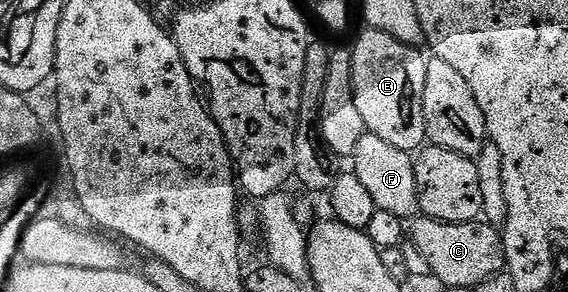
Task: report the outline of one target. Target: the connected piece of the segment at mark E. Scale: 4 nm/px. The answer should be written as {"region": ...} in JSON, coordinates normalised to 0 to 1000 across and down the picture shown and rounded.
{"region":[[[643,99],[639,113],[627,158],[618,161],[618,178],[623,342],[630,356],[630,384],[637,394],[643,449],[694,493],[694,507],[708,507],[720,521],[738,517],[750,486],[743,329],[750,315],[754,199],[739,188],[741,175],[734,161],[708,151],[664,103]]]}

